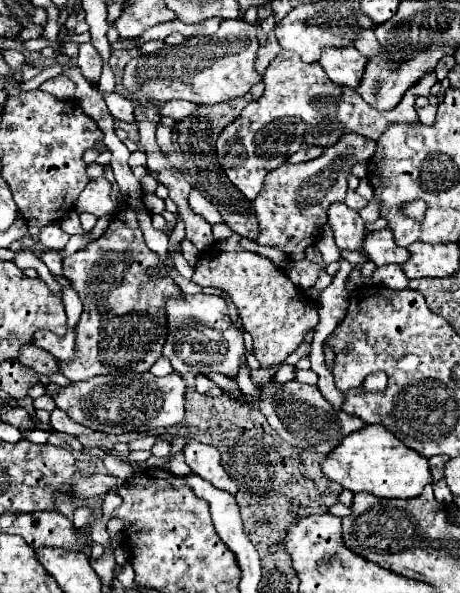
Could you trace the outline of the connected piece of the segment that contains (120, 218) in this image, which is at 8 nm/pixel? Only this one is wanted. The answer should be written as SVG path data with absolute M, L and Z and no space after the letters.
M126 202L112 214L106 232L98 240L64 260L64 276L74 284L74 290L84 304L84 312L76 326L76 358L72 362L58 362L68 380L78 382L94 376L148 372L152 368L152 364L162 356L162 348L166 344L166 298L182 294L182 288L168 274L168 262L172 262L172 252L168 252L166 260L162 260L146 246L138 224L138 212Z

